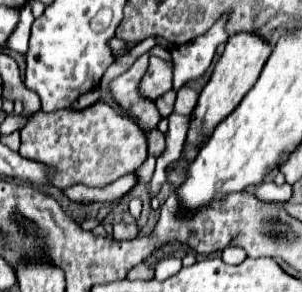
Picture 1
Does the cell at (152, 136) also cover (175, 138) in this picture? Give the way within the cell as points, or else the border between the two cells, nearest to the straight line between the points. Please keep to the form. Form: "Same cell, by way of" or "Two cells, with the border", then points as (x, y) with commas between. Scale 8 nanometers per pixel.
Two cells, with the border (157, 158), (161, 157), (161, 155), (165, 153), (165, 136)

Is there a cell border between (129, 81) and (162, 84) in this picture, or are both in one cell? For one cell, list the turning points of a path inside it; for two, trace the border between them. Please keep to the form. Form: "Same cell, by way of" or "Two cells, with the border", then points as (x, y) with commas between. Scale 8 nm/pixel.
Two cells, with the border (155, 102), (142, 98), (142, 94), (139, 91), (140, 80), (147, 72), (152, 56), (160, 57), (168, 62), (172, 61)

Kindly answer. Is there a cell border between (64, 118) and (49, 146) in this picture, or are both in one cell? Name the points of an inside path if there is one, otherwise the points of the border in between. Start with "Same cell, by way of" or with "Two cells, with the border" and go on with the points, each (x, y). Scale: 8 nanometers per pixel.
Same cell, by way of (52, 130)

